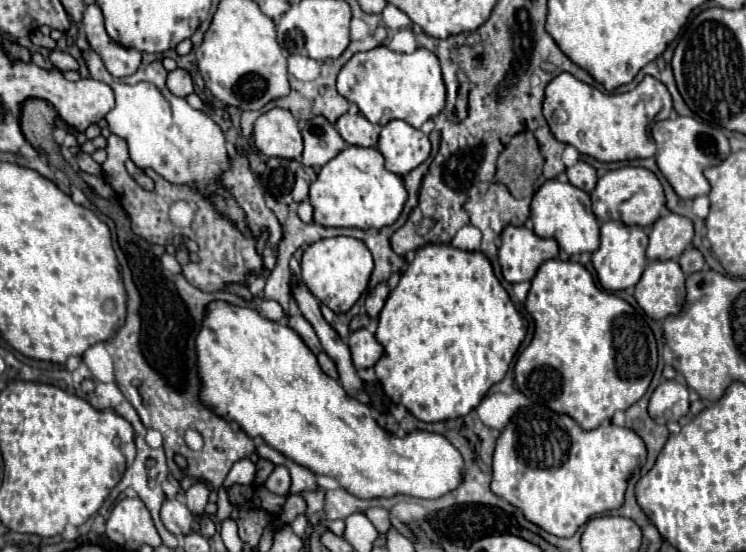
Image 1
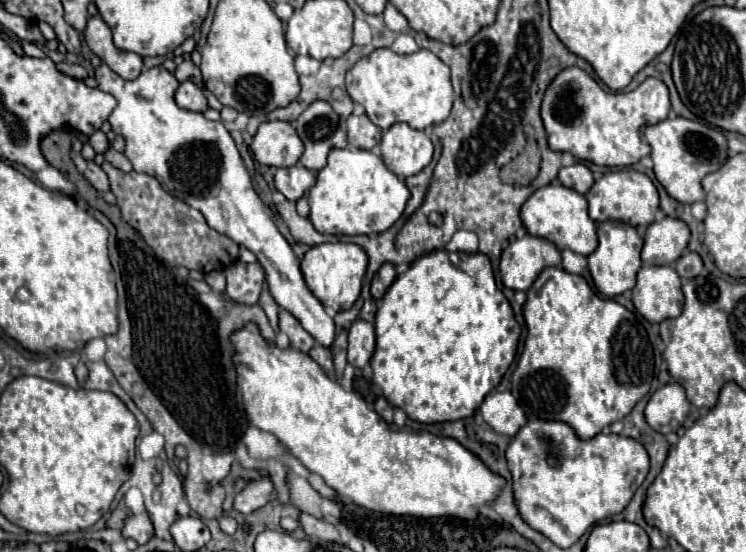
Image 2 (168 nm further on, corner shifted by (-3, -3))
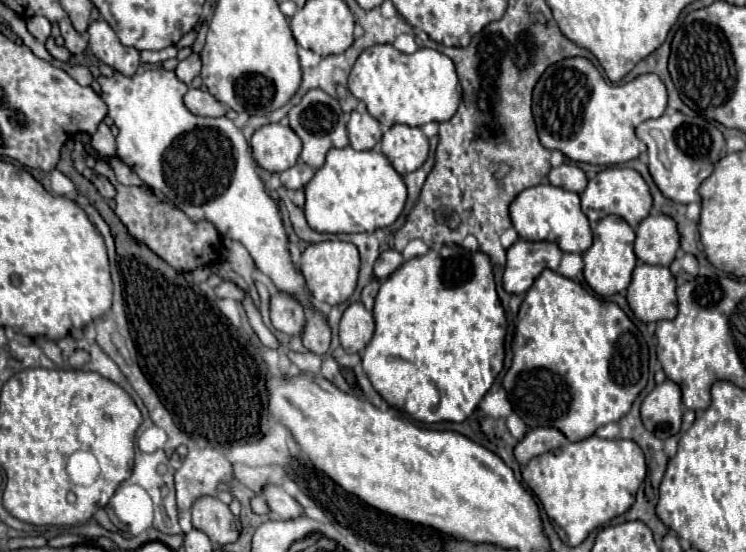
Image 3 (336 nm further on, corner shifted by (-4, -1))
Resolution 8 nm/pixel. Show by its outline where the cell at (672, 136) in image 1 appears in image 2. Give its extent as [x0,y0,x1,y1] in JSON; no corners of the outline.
[644,117,728,203]

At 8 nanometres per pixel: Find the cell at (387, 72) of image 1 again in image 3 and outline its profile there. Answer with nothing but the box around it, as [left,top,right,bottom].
[349,45,459,129]

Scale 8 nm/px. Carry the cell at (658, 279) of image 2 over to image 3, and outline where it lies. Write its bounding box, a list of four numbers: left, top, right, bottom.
[627,263,677,321]

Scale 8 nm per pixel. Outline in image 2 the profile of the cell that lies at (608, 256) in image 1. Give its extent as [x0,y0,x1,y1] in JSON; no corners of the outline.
[588,221,644,297]

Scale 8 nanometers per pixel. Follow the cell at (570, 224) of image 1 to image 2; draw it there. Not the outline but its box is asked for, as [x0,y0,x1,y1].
[520,185,596,255]

